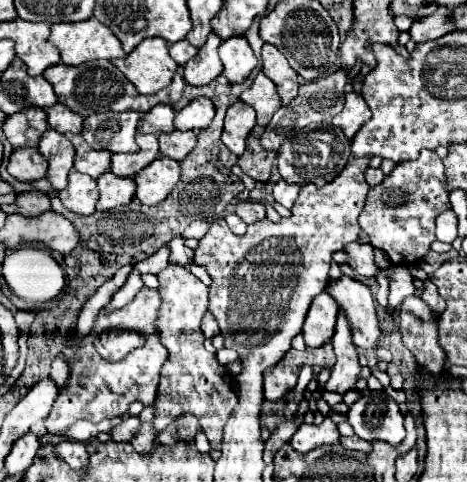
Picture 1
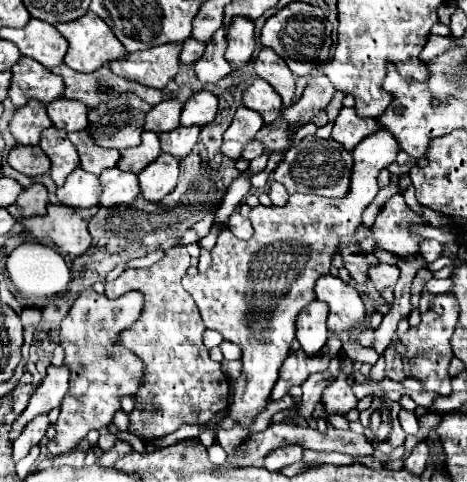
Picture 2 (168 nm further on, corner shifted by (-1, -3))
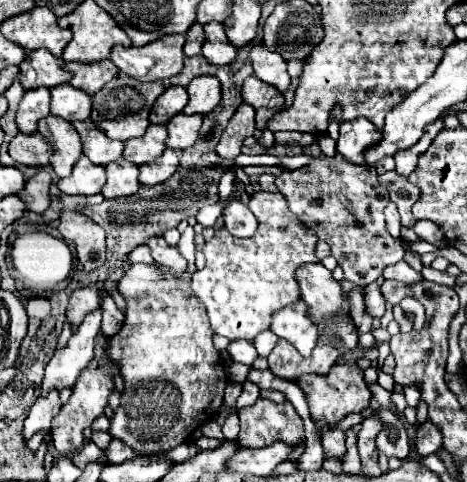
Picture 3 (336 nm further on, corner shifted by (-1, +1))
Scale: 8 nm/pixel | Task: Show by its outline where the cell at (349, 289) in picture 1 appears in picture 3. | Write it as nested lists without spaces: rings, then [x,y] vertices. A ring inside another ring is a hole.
[[[323,264],[301,266],[297,270],[297,282],[301,288],[301,298],[307,302],[309,314],[317,324],[339,314],[345,294],[341,284]]]

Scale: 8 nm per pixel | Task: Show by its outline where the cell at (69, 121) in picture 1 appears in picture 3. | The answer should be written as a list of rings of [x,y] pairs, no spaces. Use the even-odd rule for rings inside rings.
[[[71,84],[55,86],[51,88],[51,114],[69,122],[87,120],[91,114],[91,98]]]

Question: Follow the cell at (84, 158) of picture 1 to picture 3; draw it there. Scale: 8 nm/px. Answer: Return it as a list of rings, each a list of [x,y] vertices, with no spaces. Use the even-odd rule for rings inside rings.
[[[77,122],[73,124],[75,130],[81,136],[83,142],[83,154],[93,162],[93,164],[109,164],[117,158],[121,158],[123,152],[123,142],[119,140],[111,140],[105,134],[99,132],[99,128],[91,122]]]

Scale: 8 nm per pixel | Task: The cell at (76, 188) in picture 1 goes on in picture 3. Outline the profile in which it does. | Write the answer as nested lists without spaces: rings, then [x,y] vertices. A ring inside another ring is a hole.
[[[81,156],[73,166],[71,176],[61,178],[57,186],[63,194],[83,194],[83,196],[99,194],[101,188],[105,186],[105,168],[91,164],[87,156]]]

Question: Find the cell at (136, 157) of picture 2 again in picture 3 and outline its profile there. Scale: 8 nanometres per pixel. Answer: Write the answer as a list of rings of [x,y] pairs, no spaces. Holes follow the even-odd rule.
[[[151,124],[145,136],[125,142],[123,158],[133,164],[145,164],[149,160],[157,160],[157,156],[161,156],[161,152],[165,150],[165,138],[167,138],[165,126]]]

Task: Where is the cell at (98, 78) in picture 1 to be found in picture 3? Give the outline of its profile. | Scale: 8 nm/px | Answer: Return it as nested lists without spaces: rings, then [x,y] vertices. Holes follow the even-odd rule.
[[[101,60],[95,64],[75,64],[75,62],[65,62],[65,70],[73,74],[71,86],[87,92],[89,96],[95,96],[109,80],[113,80],[119,70],[111,60]]]

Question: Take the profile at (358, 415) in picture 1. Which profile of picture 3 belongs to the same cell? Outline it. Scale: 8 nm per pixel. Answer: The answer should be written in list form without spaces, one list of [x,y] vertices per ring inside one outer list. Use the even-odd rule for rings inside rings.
[[[379,384],[373,386],[371,390],[379,402],[379,420],[381,420],[381,432],[377,434],[377,450],[387,456],[405,460],[409,454],[409,442],[403,422],[391,412],[391,404],[393,404],[391,392],[381,388]]]

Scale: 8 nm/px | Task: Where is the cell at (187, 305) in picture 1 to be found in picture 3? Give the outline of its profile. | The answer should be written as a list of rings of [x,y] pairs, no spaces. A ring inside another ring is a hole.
[[[188,226],[177,244],[180,254],[187,260],[187,270],[181,276],[173,276],[167,266],[159,264],[131,264],[119,282],[119,292],[127,302],[125,322],[121,330],[109,342],[109,354],[117,364],[121,364],[121,376],[125,380],[125,392],[121,396],[121,406],[111,418],[109,434],[123,440],[127,446],[139,454],[155,454],[171,450],[185,442],[197,428],[209,422],[217,410],[223,406],[223,390],[229,382],[225,368],[221,366],[219,352],[213,348],[209,328],[209,318],[203,304],[191,292],[191,274],[195,270],[195,232]]]

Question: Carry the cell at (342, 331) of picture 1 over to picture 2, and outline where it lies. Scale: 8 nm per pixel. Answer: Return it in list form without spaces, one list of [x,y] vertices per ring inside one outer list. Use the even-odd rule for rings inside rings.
[[[340,360],[340,372],[337,378],[323,390],[321,402],[325,404],[325,412],[335,412],[335,414],[347,414],[349,410],[357,408],[357,398],[347,384],[347,375],[341,370],[343,360]]]

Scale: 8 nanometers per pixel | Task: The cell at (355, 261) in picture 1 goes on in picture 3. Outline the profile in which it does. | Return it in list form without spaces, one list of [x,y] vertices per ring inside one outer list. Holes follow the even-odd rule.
[[[399,260],[397,264],[391,264],[389,268],[385,268],[383,278],[387,278],[387,280],[399,280],[403,284],[415,284],[415,282],[423,280],[423,276],[419,272],[415,272],[405,260]]]

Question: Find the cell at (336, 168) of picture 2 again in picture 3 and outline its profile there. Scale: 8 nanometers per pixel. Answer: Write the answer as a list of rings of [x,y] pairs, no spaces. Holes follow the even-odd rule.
[[[339,152],[335,156],[321,154],[303,168],[283,170],[275,184],[297,218],[331,246],[331,254],[343,268],[345,278],[357,288],[369,286],[381,276],[385,266],[405,256],[401,240],[389,236],[385,228],[383,208],[389,204],[389,194],[367,166],[353,164]]]

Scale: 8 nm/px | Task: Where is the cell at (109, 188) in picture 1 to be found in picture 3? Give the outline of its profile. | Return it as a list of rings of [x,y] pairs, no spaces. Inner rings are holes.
[[[119,158],[115,162],[109,162],[105,166],[107,170],[107,182],[103,186],[103,198],[111,200],[111,198],[123,198],[123,196],[131,196],[139,190],[139,166],[131,164],[125,158]]]

